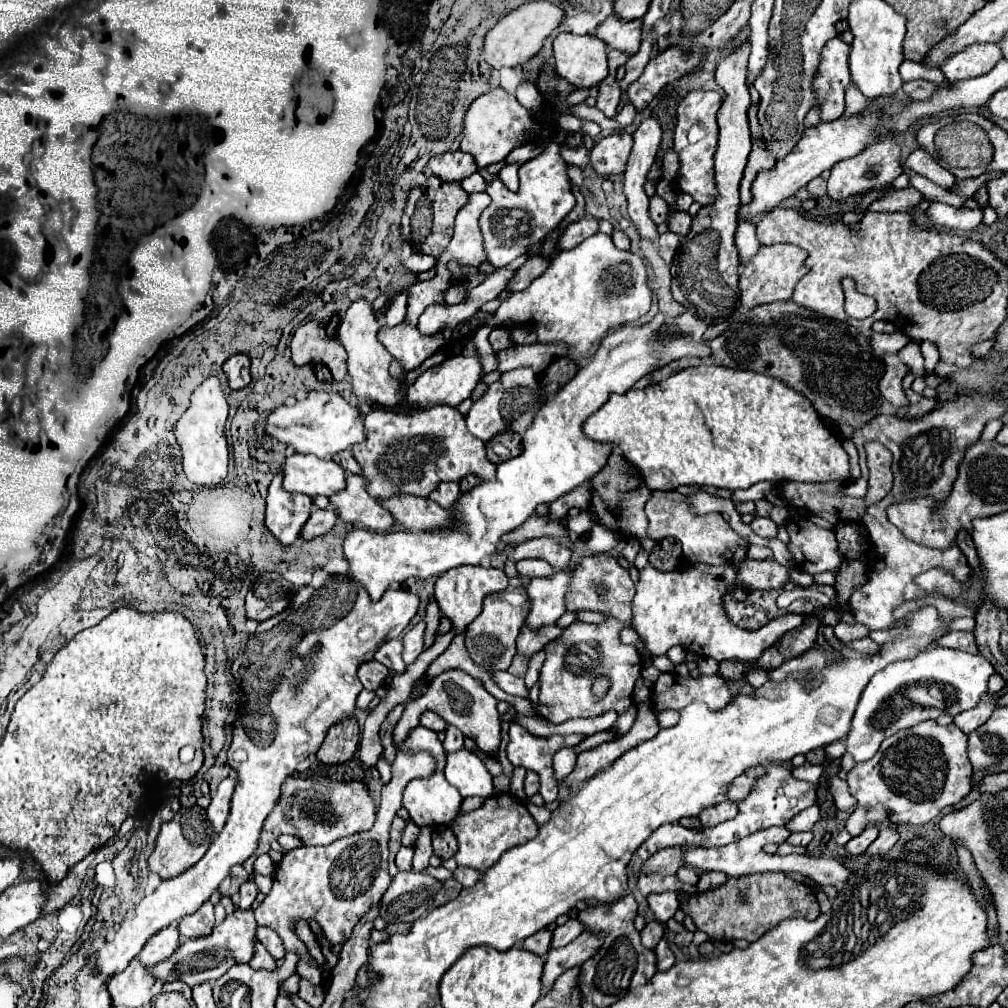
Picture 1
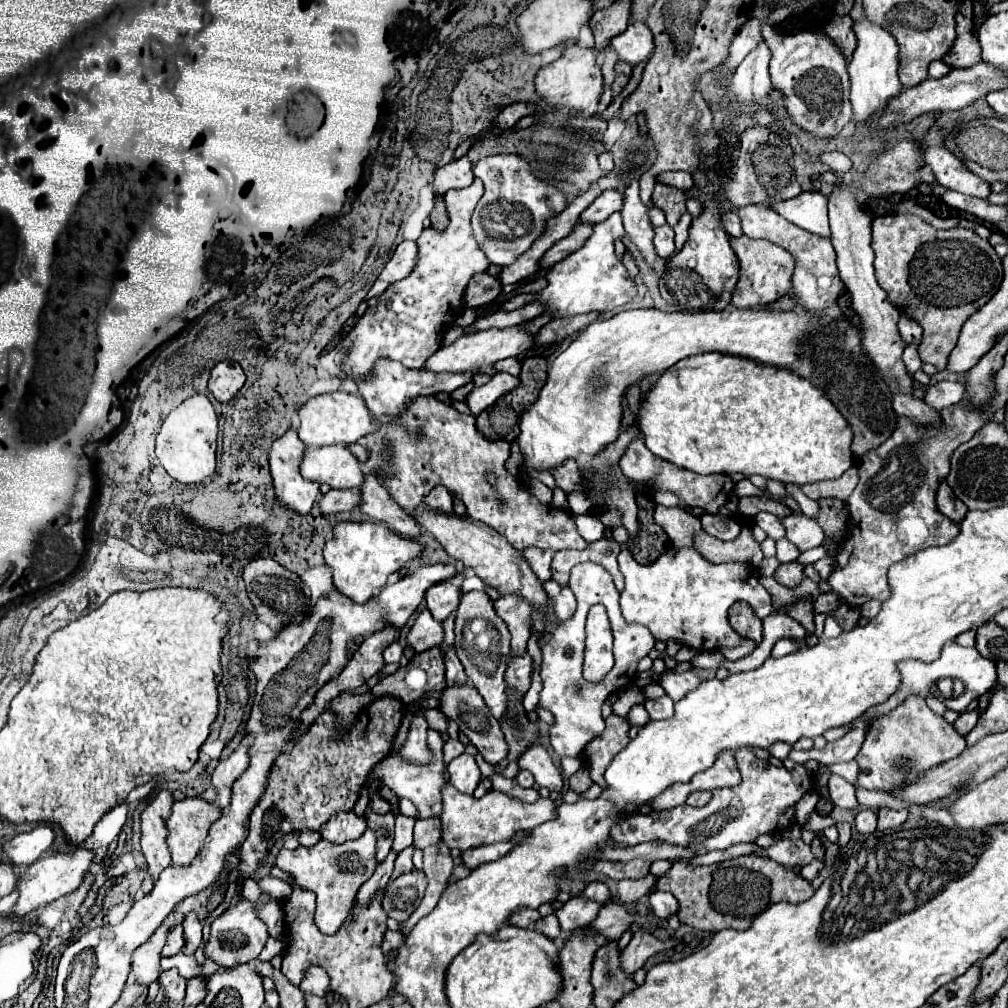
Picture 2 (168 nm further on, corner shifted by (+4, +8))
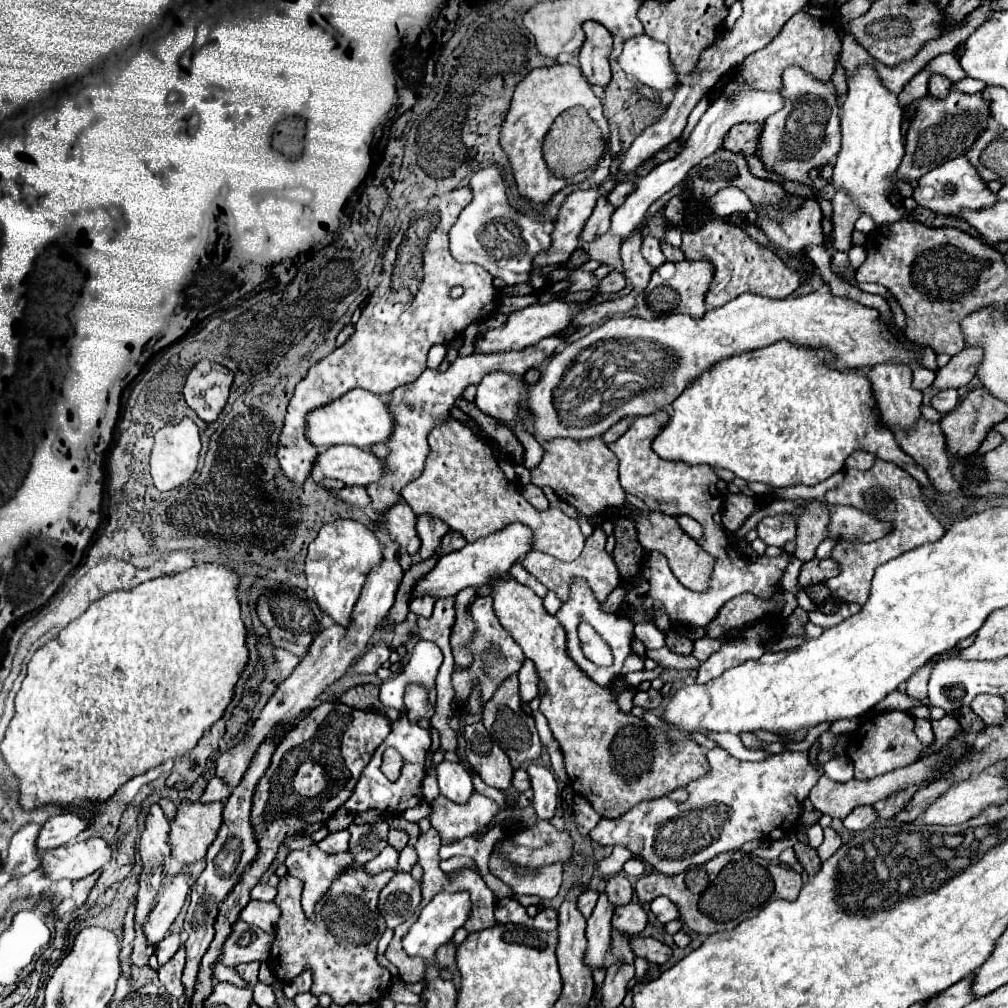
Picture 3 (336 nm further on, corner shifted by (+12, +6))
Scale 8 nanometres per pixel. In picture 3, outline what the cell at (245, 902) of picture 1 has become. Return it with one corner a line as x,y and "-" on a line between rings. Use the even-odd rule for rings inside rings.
258,883
258,885
252,889
250,897
252,897
254,901
274,901
274,897
276,897
276,889
270,887
270,885
262,885
262,883

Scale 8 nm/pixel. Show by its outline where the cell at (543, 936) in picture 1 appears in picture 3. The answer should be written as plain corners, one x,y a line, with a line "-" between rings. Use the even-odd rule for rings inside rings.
540,909
540,913
534,917
534,927
546,933
554,933
558,927
558,913
554,909

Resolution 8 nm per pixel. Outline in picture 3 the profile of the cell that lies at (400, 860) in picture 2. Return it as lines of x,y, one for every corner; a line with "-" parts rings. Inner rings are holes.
348,869
336,877
330,891
318,903
316,921
308,921
302,905
302,881
290,875
284,875
278,883
278,895
274,903
280,907
282,915
276,925
276,939
270,951
270,965
282,981
296,979
304,969
312,971
314,987
312,995
320,997
328,993
338,1007
348,1003
364,1005
378,1003
390,985
390,971
376,963
376,947
386,931
386,923
378,913
378,895
380,889
396,875
394,869
382,871
378,875
368,875
364,869

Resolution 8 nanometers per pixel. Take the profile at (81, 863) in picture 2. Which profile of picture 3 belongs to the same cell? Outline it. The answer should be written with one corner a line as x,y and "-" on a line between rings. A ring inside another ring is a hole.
90,837
66,847
56,847
42,853
44,875
58,883
60,879
78,881
110,861
110,845
100,837

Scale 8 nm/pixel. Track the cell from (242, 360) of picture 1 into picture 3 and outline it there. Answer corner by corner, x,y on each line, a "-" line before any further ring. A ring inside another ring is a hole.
200,361
192,367
190,377
184,385
186,403
198,413
206,423
216,421
226,405
234,373
220,363

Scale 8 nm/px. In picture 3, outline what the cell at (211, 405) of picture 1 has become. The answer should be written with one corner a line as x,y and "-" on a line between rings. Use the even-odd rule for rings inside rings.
184,417
180,423
170,423
162,427
154,435
154,449
150,453
150,473
154,479
154,485
158,491
170,491
186,483
196,467
198,467
198,455
200,455
200,431
198,425
192,423
190,417

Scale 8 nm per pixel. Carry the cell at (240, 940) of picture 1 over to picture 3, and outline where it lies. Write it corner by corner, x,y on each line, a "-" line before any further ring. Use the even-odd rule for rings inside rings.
238,919
234,923
230,939
226,939
226,945
222,947
222,957
218,961
230,967
250,961
266,961
272,941
274,937
270,933

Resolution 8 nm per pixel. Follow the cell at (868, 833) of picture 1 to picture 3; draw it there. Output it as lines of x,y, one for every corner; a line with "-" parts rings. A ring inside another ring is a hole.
864,805
864,807
856,807
844,819
844,827
850,831
862,831
862,829
868,829
874,821
876,821
876,811
870,805

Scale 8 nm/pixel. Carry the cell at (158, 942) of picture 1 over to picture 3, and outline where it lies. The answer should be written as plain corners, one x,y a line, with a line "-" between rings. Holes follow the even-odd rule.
170,933
170,935
166,935
160,943
158,943
158,947
156,947
156,957
158,957
158,963
160,965
164,965
176,951
178,951
178,947
180,947
180,935
176,935
176,933

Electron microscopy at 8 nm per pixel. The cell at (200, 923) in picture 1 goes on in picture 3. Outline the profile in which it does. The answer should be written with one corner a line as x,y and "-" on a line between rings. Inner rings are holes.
180,945
178,953
166,965
162,965
160,971
158,971
160,985
174,997
182,997
184,995
184,987
182,987
181,981
184,957
186,957
186,949
184,949
184,945

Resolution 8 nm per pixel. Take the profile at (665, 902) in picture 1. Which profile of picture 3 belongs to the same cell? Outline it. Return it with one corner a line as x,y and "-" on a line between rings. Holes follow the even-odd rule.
666,897
654,899
654,901
650,903
650,909
652,909
652,913
656,915
656,919
662,921
662,923
668,923
668,921
678,919
678,909
676,909
676,905
674,905
670,899
666,899

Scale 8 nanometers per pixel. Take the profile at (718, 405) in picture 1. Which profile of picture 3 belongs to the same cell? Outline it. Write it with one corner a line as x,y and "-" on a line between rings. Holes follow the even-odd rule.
778,341
750,353
716,361
666,409
670,417
652,441
654,453
662,459
682,461
686,465
728,469
740,479
760,481
770,487
794,487
826,481
844,469
844,461
854,449
866,449
884,461
900,465
918,479
922,487
932,489
926,471
898,447
894,433
888,427
878,427
874,421
874,395
866,375
830,369
824,365
824,359
822,353
790,345
788,341

